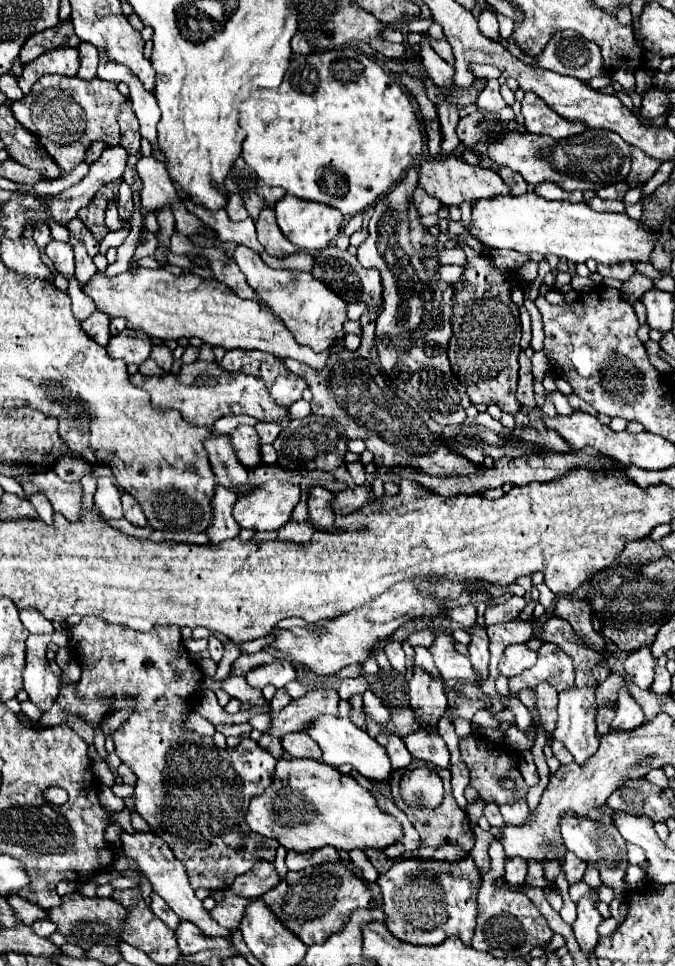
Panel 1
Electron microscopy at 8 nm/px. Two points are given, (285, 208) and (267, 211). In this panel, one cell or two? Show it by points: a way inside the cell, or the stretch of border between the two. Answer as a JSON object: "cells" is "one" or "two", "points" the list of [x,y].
{"cells":"two","points":[[274,207],[276,224],[279,224],[280,232],[283,232],[283,235],[291,243],[297,245],[300,250]]}

